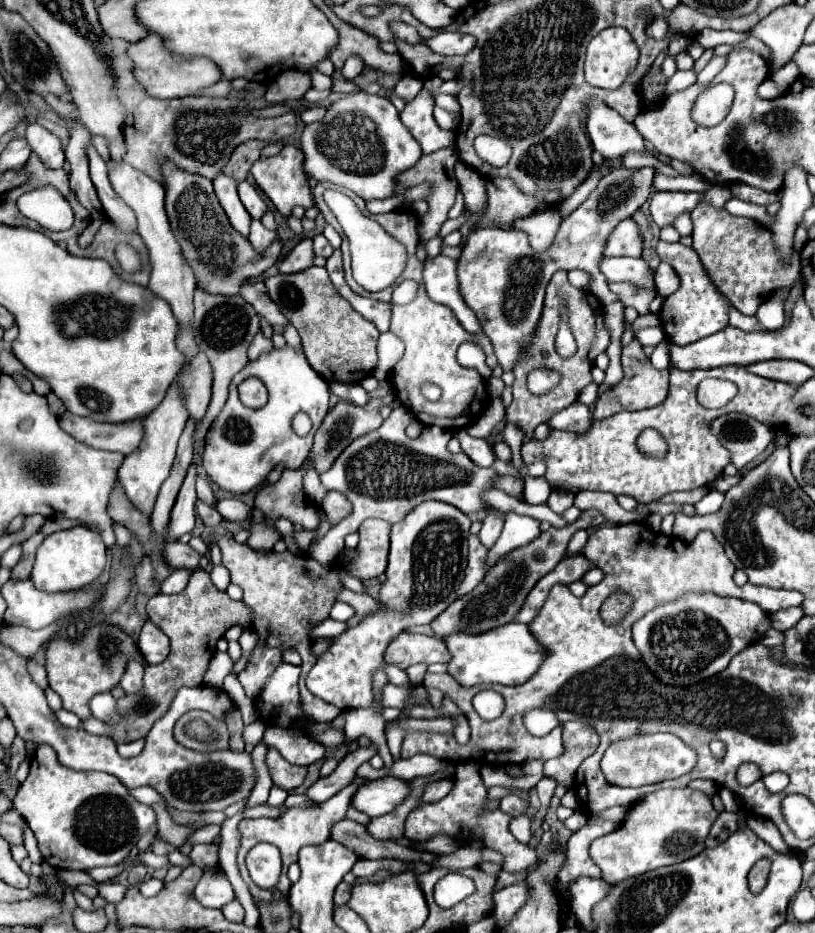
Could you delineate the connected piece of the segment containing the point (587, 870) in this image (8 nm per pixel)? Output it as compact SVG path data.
M603 820L595 822L595 824L589 824L589 826L583 826L581 830L577 830L569 842L567 842L567 860L565 864L561 866L557 878L559 882L565 886L565 892L561 892L561 896L569 896L567 894L567 886L573 878L577 876L591 876L591 878L601 878L601 872L599 872L599 866L589 858L589 846L595 838L607 834L607 832L613 832L617 828L617 824L603 824Z

